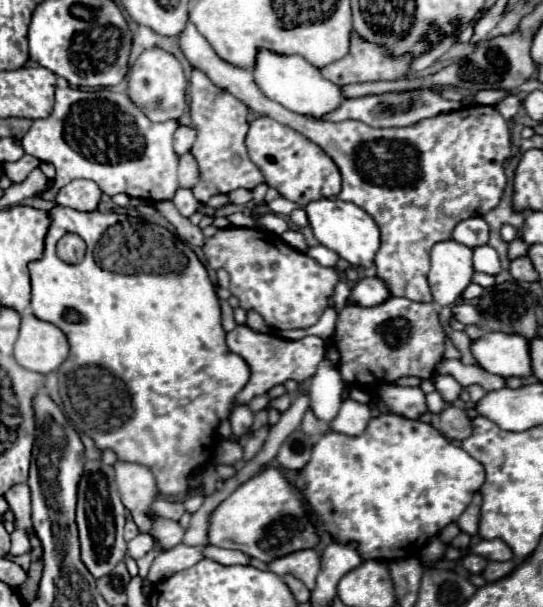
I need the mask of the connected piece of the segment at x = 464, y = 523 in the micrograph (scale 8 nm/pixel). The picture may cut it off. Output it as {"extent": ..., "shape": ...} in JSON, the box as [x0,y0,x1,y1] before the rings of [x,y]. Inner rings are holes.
{"extent":[456,494,480,536],"shape":[[[476,494],[474,502],[462,512],[462,516],[458,518],[456,524],[460,526],[462,532],[474,536],[474,534],[478,534],[478,522],[480,522],[480,496]]]}

